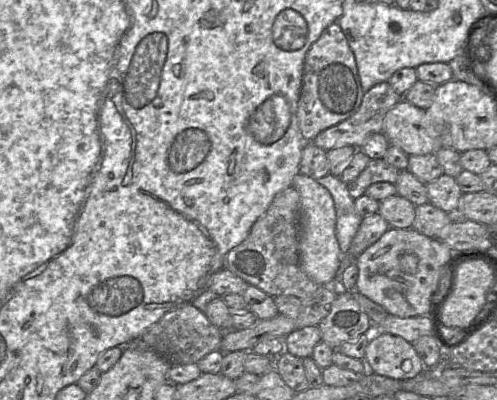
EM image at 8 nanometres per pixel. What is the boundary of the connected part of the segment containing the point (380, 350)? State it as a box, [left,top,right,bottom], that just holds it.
[364,332,425,380]

